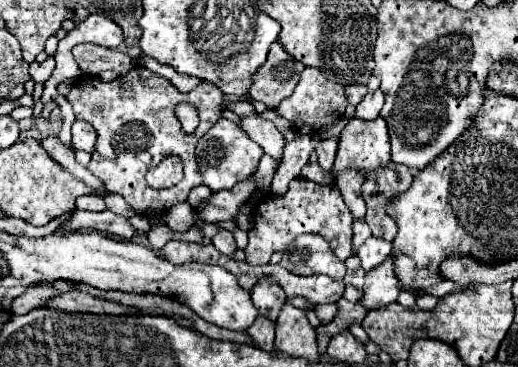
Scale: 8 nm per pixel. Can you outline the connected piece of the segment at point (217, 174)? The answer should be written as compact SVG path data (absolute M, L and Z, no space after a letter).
M219 119L199 141L195 149L197 167L203 177L203 185L207 185L211 191L223 191L233 189L239 181L245 181L245 177L251 177L259 165L263 151L255 141L249 141L247 133L229 119Z

